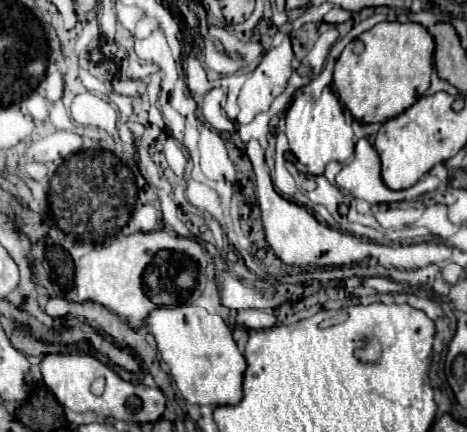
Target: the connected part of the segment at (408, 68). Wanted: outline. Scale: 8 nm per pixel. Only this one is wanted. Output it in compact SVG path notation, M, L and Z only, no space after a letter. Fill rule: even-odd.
M378 23L376 27L372 27L370 31L362 33L358 37L358 41L362 41L364 49L362 53L354 51L354 43L346 45L346 49L342 51L342 55L338 57L336 65L334 65L334 89L338 93L338 99L346 105L346 109L352 113L352 117L356 121L362 123L384 123L400 113L404 113L410 105L414 105L428 89L430 85L430 73L432 73L432 55L434 55L434 39L428 33L426 27L422 27L420 23Z

